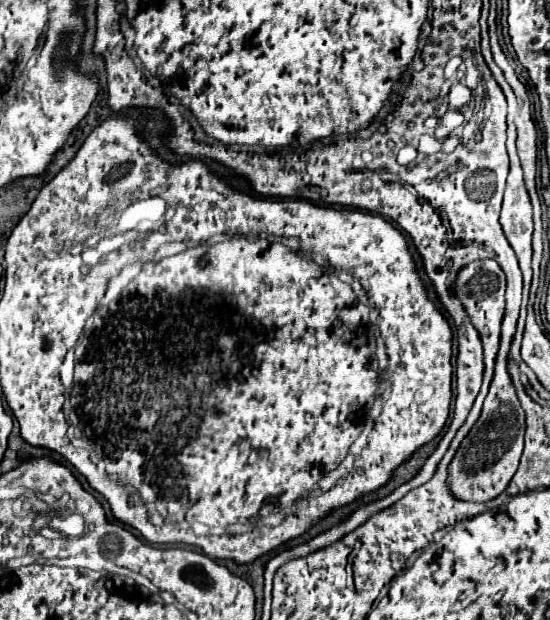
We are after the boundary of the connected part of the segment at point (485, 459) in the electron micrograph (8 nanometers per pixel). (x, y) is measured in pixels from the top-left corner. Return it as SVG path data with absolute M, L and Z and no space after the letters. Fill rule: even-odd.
M478 427L478 431L470 429L468 439L464 439L462 447L456 451L452 459L452 467L448 469L446 485L450 495L460 501L476 503L484 503L498 497L516 473L522 449L524 443L518 443L518 451L506 451L506 431L486 431L486 427Z

